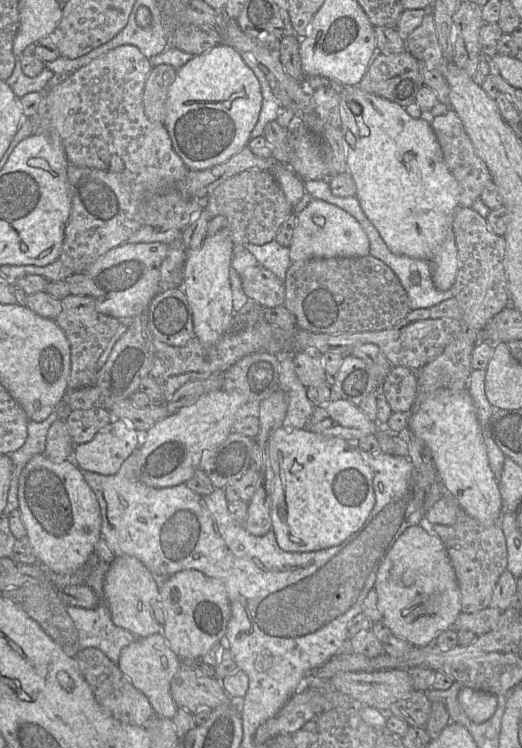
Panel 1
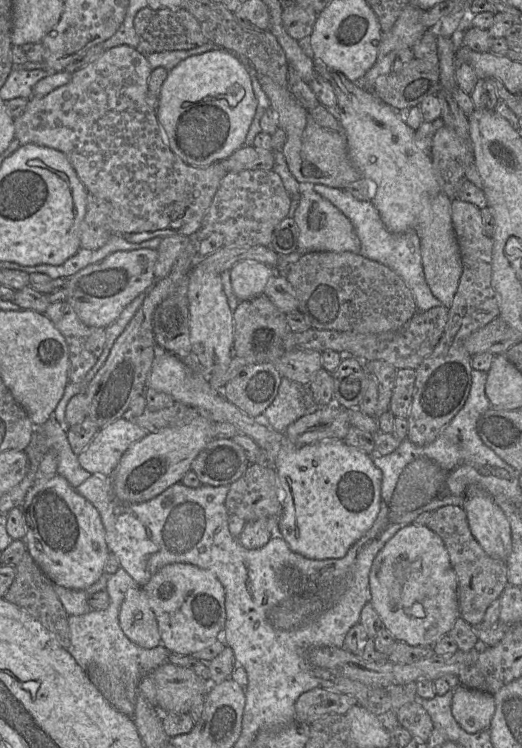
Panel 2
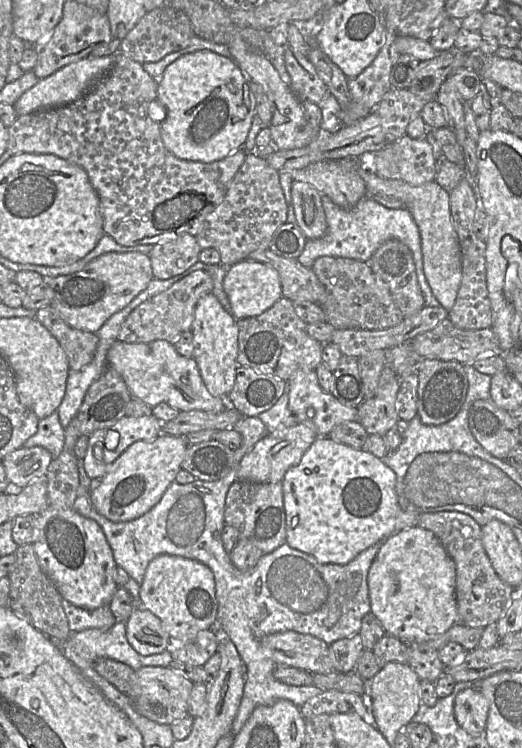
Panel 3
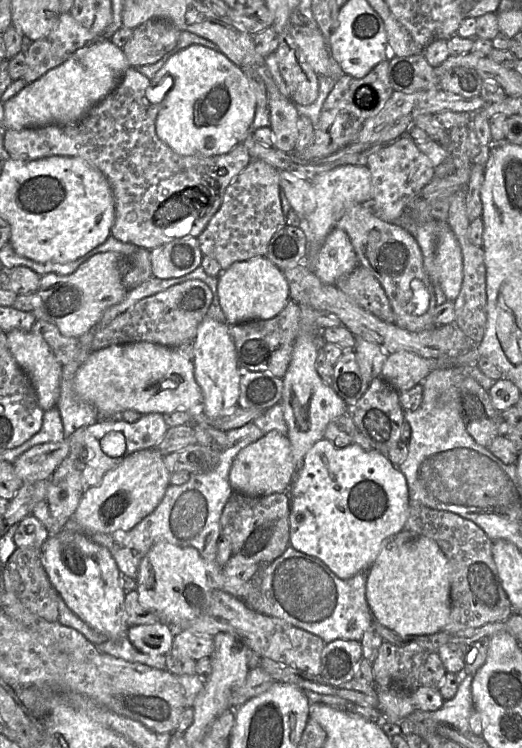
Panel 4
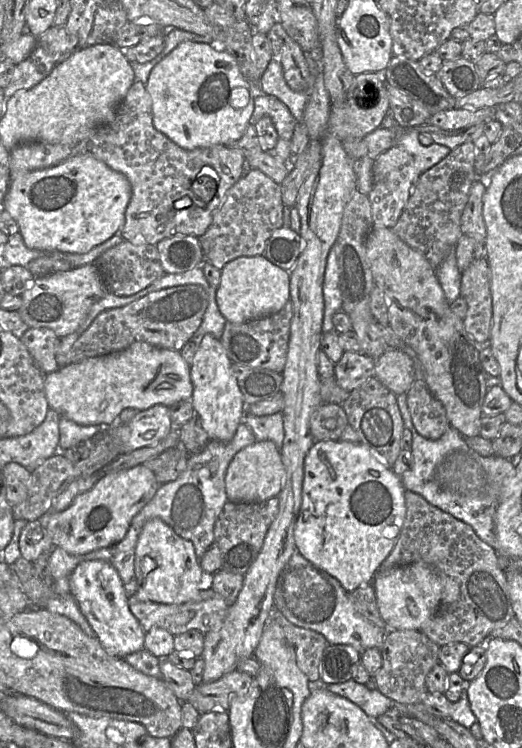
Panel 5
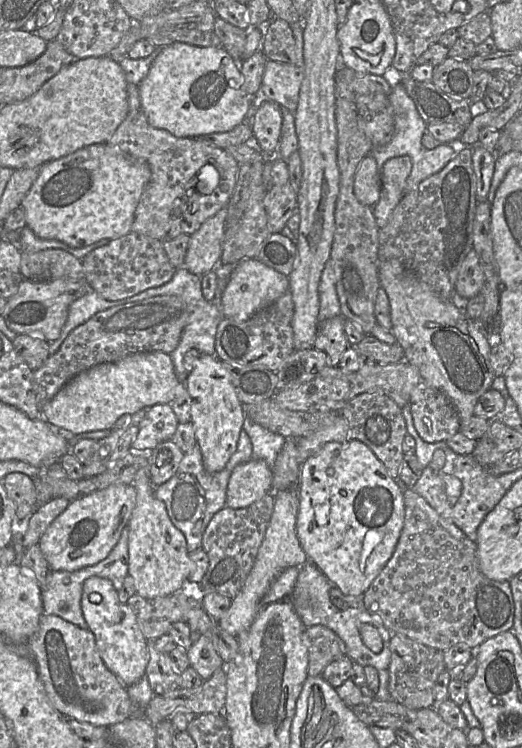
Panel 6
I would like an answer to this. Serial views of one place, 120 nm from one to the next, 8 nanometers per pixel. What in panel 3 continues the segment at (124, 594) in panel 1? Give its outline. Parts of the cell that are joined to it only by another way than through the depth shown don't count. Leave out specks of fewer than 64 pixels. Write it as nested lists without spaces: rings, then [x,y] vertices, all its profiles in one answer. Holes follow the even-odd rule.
[[[143,606],[131,614],[126,628],[129,644],[140,655],[155,655],[170,649],[171,640],[160,619]]]

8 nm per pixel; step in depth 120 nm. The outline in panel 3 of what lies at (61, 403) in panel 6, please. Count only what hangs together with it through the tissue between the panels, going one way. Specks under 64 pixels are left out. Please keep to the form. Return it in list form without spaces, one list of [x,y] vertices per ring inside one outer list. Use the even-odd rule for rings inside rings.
[[[165,340],[149,343],[116,341],[108,351],[107,368],[115,370],[123,378],[133,399],[140,399],[152,408],[162,402],[179,411],[204,410],[220,413],[232,407],[227,399],[213,396],[208,391],[193,357],[183,357],[173,344]]]

